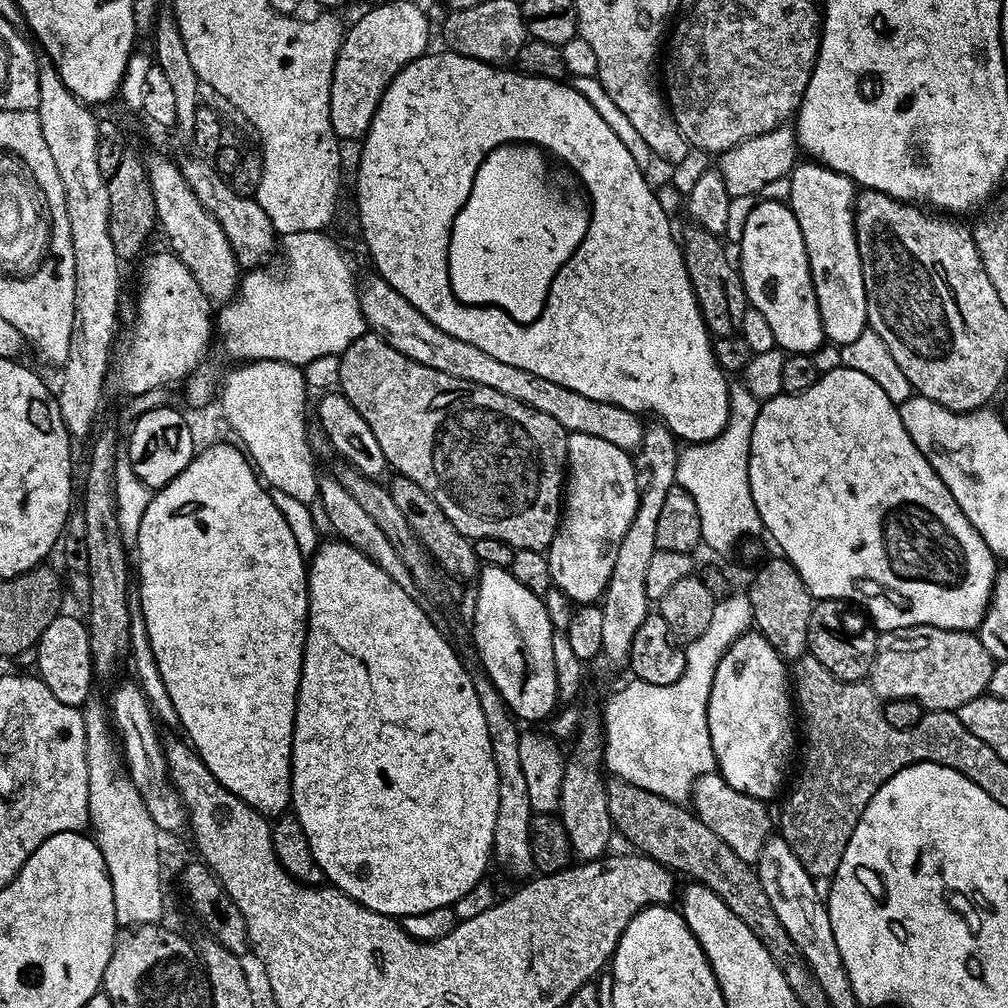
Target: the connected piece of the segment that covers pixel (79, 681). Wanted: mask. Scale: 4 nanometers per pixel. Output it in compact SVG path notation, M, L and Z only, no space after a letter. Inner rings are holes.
M61 614L53 618L41 634L34 649L38 675L45 686L63 704L80 706L86 694L94 687L94 663L91 654L91 638L87 623L76 616Z

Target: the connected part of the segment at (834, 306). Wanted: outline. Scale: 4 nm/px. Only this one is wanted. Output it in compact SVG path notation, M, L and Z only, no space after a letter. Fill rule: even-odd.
M797 163L792 169L790 179L787 181L789 184L786 200L794 218L798 218L798 226L802 230L802 238L806 242L808 265L825 337L829 341L833 340L836 346L843 346L854 342L868 328L868 281L864 278L858 227L856 228L856 192L858 193L858 188L849 176L844 176L841 172L826 167L825 164L807 163Z

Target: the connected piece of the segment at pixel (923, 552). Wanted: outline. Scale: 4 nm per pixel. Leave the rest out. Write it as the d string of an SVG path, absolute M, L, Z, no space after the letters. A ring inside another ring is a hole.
M835 366L828 373L826 371L814 382L812 386L804 392L794 393L792 395L781 394L763 401L760 406L760 413L754 422L754 434L750 434L750 458L748 459L748 473L750 474L750 494L754 498L754 506L760 515L760 523L763 531L769 532L776 539L776 544L781 548L783 559L789 560L798 570L798 574L802 578L802 582L812 593L813 597L822 600L834 600L837 602L845 602L844 600L853 600L856 604L861 604L866 611L872 615L872 620L877 624L877 629L885 632L892 632L896 628L913 628L915 624L929 624L935 628L954 628L957 630L976 630L979 629L983 622L984 613L988 609L989 600L992 597L992 588L998 571L997 557L993 556L990 546L986 546L986 542L980 537L980 531L968 521L966 514L962 514L962 510L958 506L958 502L950 494L950 490L942 482L942 478L930 466L930 462L920 453L918 446L910 438L910 434L906 430L906 426L902 426L902 418L900 417L900 409L886 396L886 390L882 386L878 386L875 379L864 374L860 370L854 370L843 366Z

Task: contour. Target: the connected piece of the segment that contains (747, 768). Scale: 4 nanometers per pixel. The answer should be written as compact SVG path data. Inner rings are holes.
M749 630L731 644L724 657L718 662L714 682L710 690L710 698L708 699L708 725L710 726L710 742L714 746L714 754L716 755L716 768L723 776L724 781L730 786L734 786L734 790L765 802L771 801L771 796L779 790L780 783L784 780L784 767L788 764L788 755L792 752L792 712L794 716L794 704L791 699L788 701L788 694L790 698L790 676L787 671L784 673L784 667L786 667L785 661L780 653L776 651L776 647L766 637L761 636L759 631Z

